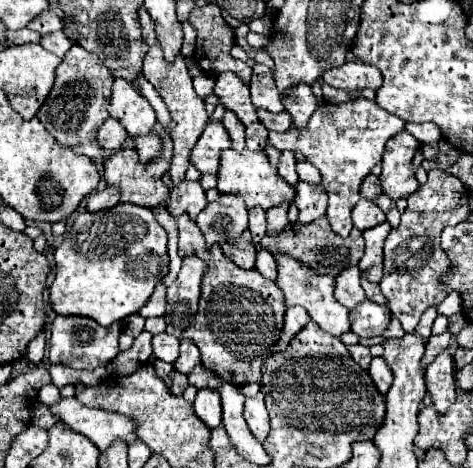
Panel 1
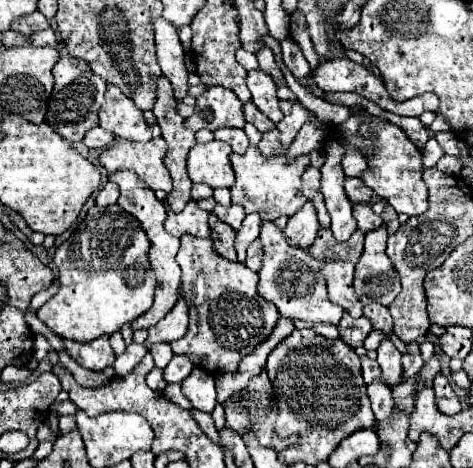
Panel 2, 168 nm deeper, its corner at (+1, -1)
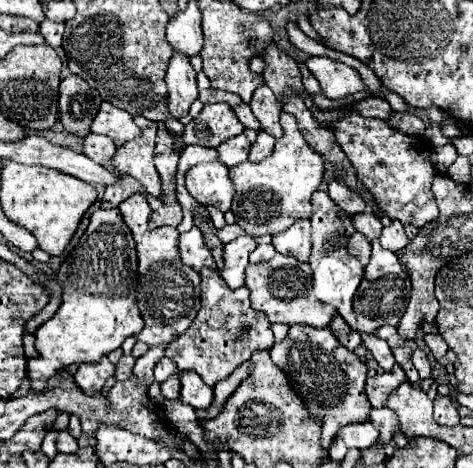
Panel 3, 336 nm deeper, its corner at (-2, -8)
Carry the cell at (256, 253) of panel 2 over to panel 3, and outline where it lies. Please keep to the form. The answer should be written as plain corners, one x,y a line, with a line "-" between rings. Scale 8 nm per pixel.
259,244
253,252
251,252
251,256
249,256
249,262
251,264
259,264
259,262
269,262
271,258
273,258
273,254
275,254
275,248
273,248
273,244

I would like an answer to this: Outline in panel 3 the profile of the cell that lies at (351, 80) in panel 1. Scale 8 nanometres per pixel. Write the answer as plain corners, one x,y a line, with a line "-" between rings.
311,56
305,62
305,66
321,84
323,94
331,100
341,100
357,92
367,92
367,86
363,84
359,72
341,62
335,62
331,58

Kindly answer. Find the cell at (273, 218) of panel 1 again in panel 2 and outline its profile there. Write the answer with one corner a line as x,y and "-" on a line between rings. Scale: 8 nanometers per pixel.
272,221
262,223
260,239
264,245
262,267
258,271
258,277
260,277
258,293
260,293
260,297
274,303
282,317
304,319
304,321
314,321
314,323
322,321
322,323
336,325
340,321
344,309
340,309
338,305
334,305
328,299
326,281
318,269
318,261
314,257
310,257
308,251
288,245
284,239
284,233

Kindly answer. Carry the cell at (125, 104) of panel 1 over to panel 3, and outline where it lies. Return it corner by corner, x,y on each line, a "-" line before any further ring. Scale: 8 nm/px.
109,102
101,104
101,110
91,124
91,132
109,136
115,144
125,144
141,136
141,130
135,124
133,116

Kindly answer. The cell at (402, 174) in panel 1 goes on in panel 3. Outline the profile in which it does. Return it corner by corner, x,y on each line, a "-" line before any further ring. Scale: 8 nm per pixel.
359,114
345,116
339,124
331,124
335,130
335,138
341,144
345,156
351,160
355,168
357,180
373,194
379,208
401,224
413,224
421,228
423,224
435,220
437,204
431,192
431,180
435,176
435,168
429,160
431,146
421,138
403,134
391,128
385,120
379,118
363,118

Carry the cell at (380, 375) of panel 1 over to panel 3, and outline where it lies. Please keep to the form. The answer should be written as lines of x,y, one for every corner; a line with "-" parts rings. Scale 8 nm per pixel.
383,406
383,408
373,408
371,410
371,424
381,432
379,440
389,440
393,436
393,430
397,428
397,416
391,408

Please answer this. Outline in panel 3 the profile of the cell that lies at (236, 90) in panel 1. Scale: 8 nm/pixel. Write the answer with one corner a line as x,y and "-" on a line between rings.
225,102
205,104
197,118
193,118
183,132
185,144
201,144
217,148
221,142
241,134
245,128
239,124
233,108

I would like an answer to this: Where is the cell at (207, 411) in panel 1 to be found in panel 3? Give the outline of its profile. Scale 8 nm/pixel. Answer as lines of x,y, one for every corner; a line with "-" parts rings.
179,372
181,376
181,402
195,410
207,410
213,402
213,388
207,386
195,372

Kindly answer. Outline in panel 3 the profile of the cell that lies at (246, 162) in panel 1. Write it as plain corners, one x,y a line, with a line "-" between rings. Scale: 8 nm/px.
281,114
281,126
285,134
277,138
273,154
263,162
243,162
233,168
229,168
229,176
237,188
237,194
233,198
231,210
237,216
237,224
251,236
263,236
263,234
279,234
285,232
295,220
309,218
311,216
311,192
323,184
323,170
325,162
323,156
317,154
305,140
303,134
297,128
297,120
291,114

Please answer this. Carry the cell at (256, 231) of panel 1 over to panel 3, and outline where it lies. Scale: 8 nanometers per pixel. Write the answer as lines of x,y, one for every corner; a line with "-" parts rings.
243,234
225,246
225,266
221,270
221,276
229,284
229,288
239,288
245,284
245,268
249,264
247,258
255,250
255,246
255,238
249,234

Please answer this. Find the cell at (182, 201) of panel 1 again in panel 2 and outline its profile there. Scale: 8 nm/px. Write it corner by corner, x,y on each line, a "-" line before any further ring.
188,201
182,213
168,211
168,217
164,221
164,229
172,233
174,237
192,235
192,237
210,237
208,229
208,211
202,211
196,207
194,201

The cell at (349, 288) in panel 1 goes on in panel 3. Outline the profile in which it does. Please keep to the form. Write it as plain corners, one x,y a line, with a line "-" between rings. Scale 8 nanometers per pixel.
323,190
313,192
311,204
313,204
313,216
311,216
313,252
309,256
309,266
313,270
313,294
319,302
335,306
337,312
343,316
343,320
353,330
357,330
357,320
355,320
355,312
353,312
353,296
355,296
357,286
361,284
363,266
359,264
359,260
355,260
345,250
347,248
347,238
343,236
343,226
339,224
341,208

